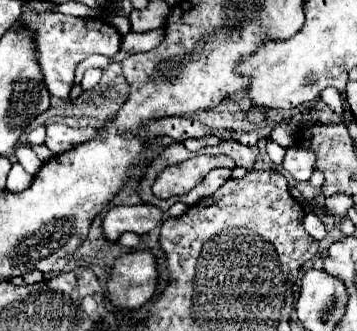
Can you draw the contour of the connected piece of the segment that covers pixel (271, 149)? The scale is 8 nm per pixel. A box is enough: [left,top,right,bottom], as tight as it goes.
[267,139,285,165]

